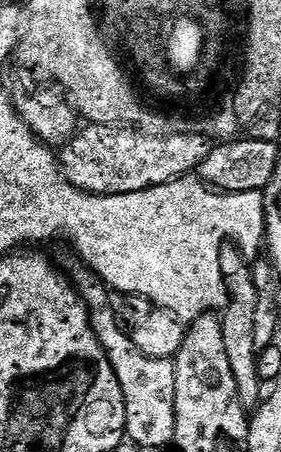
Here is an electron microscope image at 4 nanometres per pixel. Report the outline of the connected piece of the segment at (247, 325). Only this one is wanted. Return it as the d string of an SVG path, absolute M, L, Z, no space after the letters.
M227 243L220 251L220 269L224 275L228 298L226 308L220 317L224 331L224 351L228 351L228 363L232 363L232 375L236 378L236 391L240 403L247 411L253 411L263 400L264 382L258 374L258 352L255 348L257 289L253 281L252 265L237 245Z

